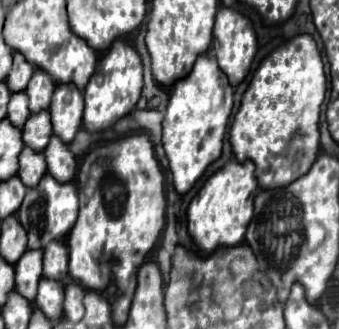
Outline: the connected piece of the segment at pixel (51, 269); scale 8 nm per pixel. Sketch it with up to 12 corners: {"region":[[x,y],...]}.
{"region":[[54,240],[44,250],[44,278],[62,280],[68,250]]}

